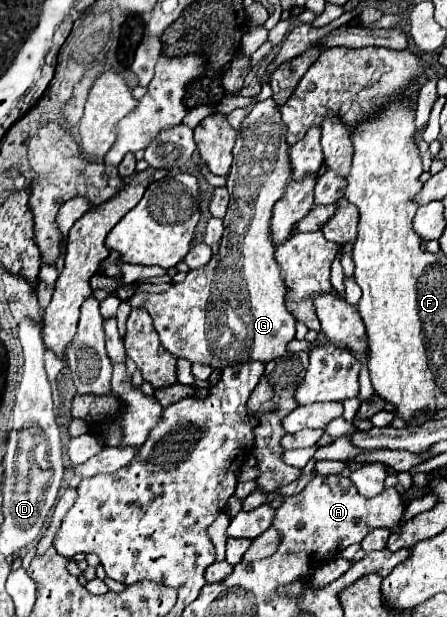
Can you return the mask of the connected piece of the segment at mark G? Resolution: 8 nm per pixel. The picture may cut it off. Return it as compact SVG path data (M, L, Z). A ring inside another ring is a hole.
M272 98L256 102L250 114L244 118L234 146L234 162L228 174L228 192L230 208L224 216L224 238L218 254L212 256L208 268L190 270L182 284L172 284L162 294L134 294L132 308L142 306L150 312L154 328L160 336L164 348L178 356L186 358L192 364L208 364L216 370L226 366L258 360L270 362L288 352L288 342L294 340L296 320L284 306L286 284L282 284L280 268L274 260L274 244L270 238L270 216L274 202L284 194L284 188L290 180L290 162L288 162L288 144L286 144L286 126L280 120L280 110Z

